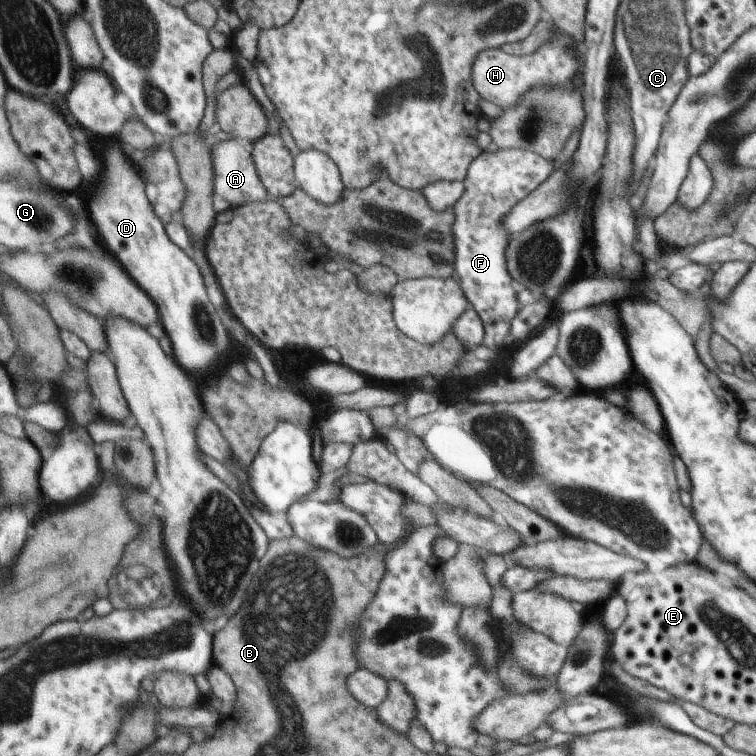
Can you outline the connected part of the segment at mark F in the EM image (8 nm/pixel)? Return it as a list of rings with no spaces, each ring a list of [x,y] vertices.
[[[498,149],[496,152],[485,152],[484,155],[474,161],[469,168],[469,175],[464,182],[464,192],[461,198],[455,203],[455,224],[453,228],[455,243],[457,244],[457,275],[460,287],[470,299],[470,304],[481,317],[485,325],[484,346],[492,348],[514,342],[514,335],[511,333],[511,324],[518,312],[518,300],[516,292],[512,288],[512,277],[507,264],[507,248],[510,246],[512,235],[505,227],[503,217],[508,215],[516,204],[528,199],[528,194],[536,190],[550,174],[552,174],[553,161],[532,152],[528,149]]]

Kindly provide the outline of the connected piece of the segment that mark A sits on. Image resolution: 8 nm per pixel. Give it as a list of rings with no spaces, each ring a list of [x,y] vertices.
[[[236,138],[226,141],[214,140],[214,146],[211,149],[213,150],[215,172],[214,194],[218,194],[220,198],[224,198],[226,202],[229,202],[234,207],[263,201],[270,197],[259,179],[249,144],[243,143]]]

